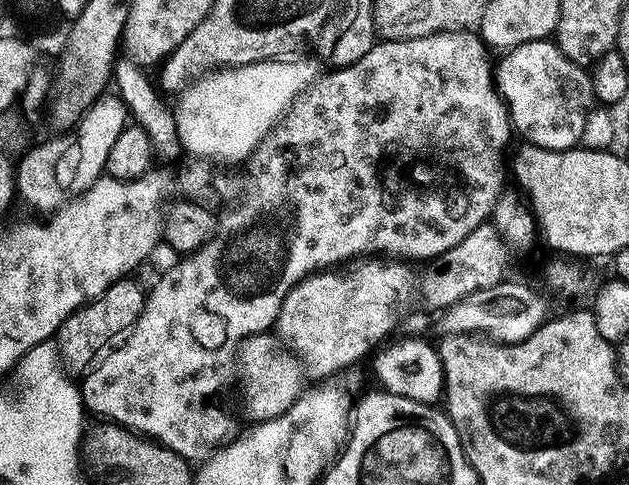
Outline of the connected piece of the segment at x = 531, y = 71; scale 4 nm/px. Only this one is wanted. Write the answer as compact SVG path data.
M551 39L547 40L535 40L534 42L526 42L522 46L517 48L509 48L503 53L504 58L499 60L494 68L494 83L500 93L504 98L504 105L508 108L508 116L512 119L512 127L517 133L520 132L525 136L527 143L529 145L536 145L538 147L547 148L550 151L566 151L568 148L577 147L580 144L580 136L585 130L586 118L594 102L594 97L592 94L592 79L591 75L579 64L570 62L566 58L566 54L562 54L562 50L556 45Z

